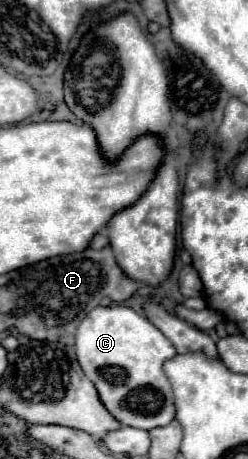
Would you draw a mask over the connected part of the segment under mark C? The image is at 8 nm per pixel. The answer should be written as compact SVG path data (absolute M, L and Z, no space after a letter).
M110 305L110 307L94 307L76 329L76 357L86 373L86 377L94 383L102 405L108 413L120 423L136 429L154 429L168 425L174 419L174 395L170 389L168 377L162 373L162 363L174 357L176 349L170 341L156 329L144 315L136 313L126 305Z

